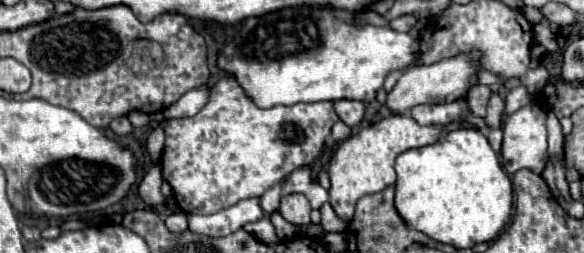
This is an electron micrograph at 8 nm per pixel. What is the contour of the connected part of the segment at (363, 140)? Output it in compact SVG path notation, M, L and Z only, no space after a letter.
M391 115L387 119L381 119L369 127L359 129L355 135L345 139L339 149L335 151L331 163L329 163L329 203L339 215L341 221L349 223L355 213L355 203L363 195L379 193L385 187L395 183L395 157L407 149L423 147L439 141L439 129L433 125L419 125L409 115Z

